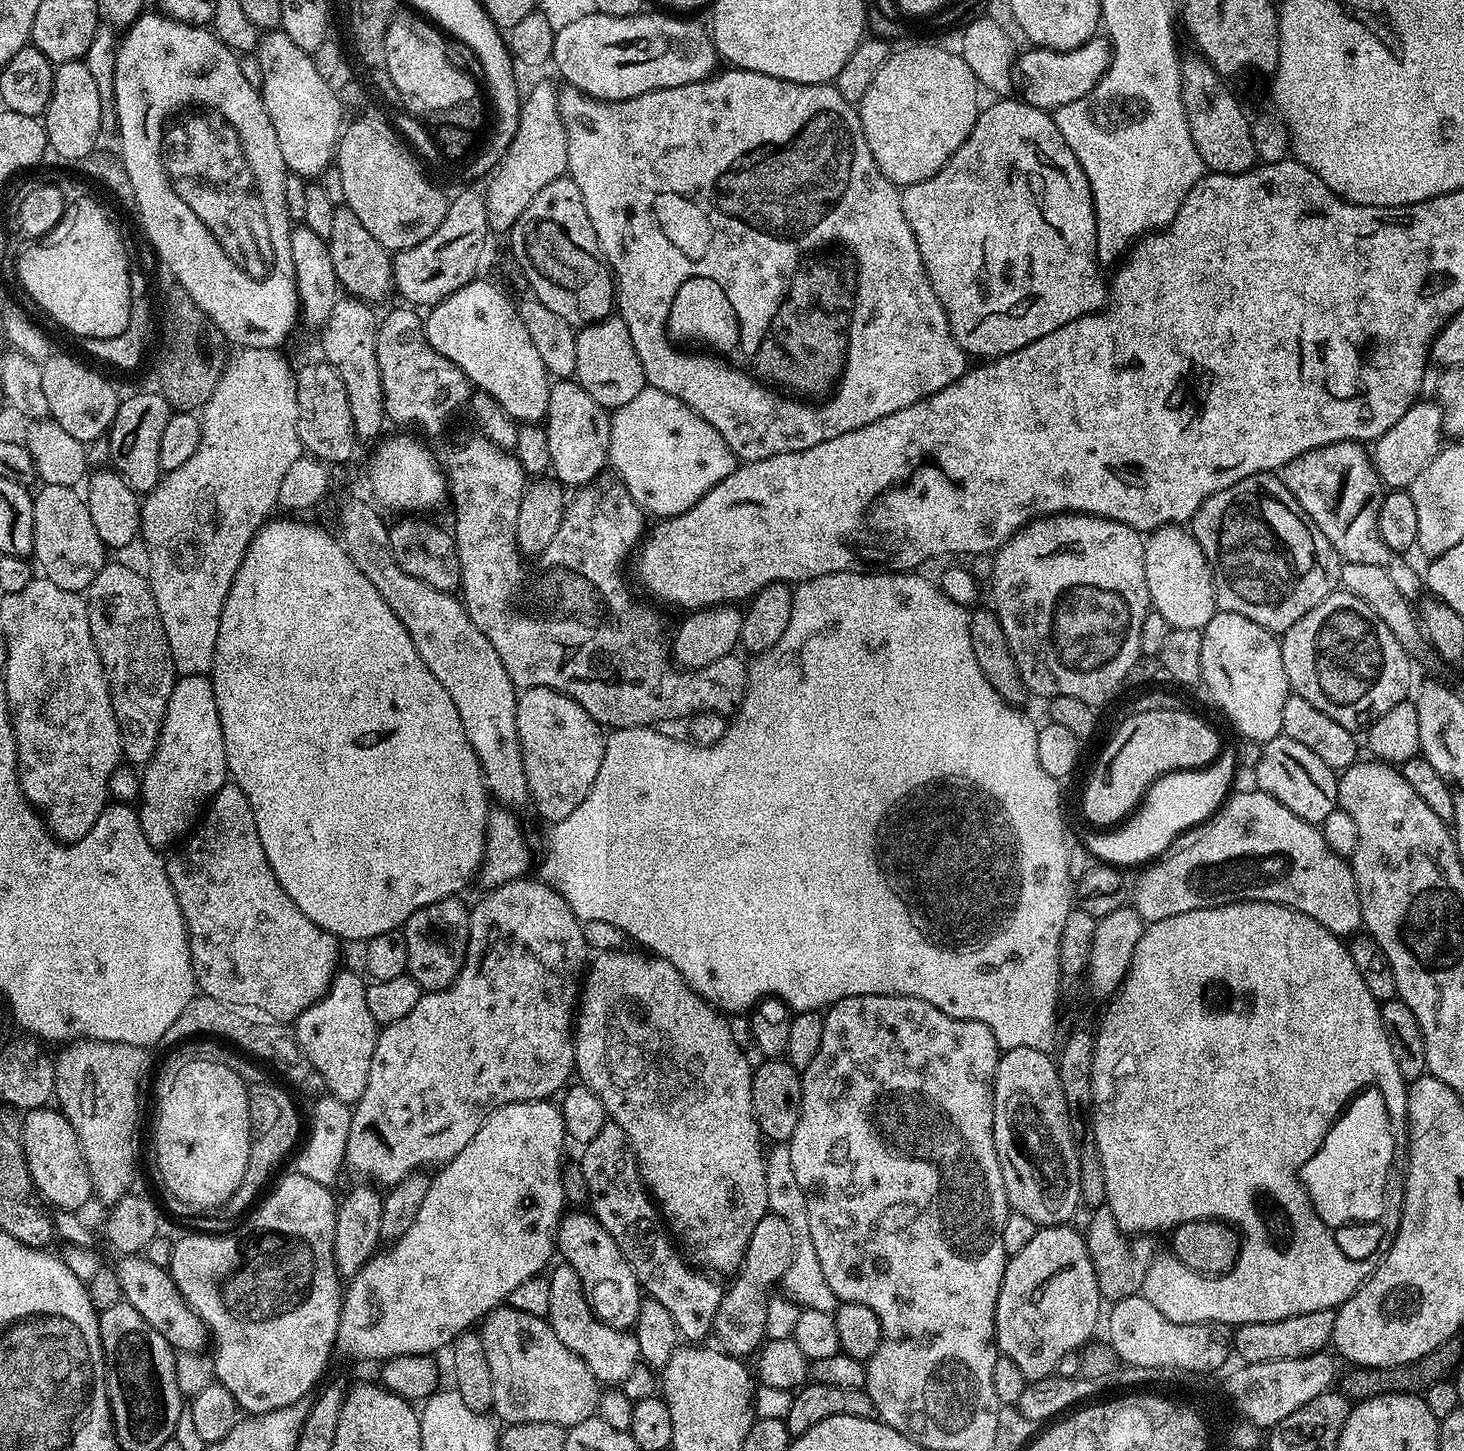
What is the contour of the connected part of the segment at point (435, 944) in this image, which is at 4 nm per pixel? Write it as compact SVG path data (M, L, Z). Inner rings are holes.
M448 897L420 907L402 931L407 942L407 973L423 991L439 992L452 986L467 958L471 915L459 897Z

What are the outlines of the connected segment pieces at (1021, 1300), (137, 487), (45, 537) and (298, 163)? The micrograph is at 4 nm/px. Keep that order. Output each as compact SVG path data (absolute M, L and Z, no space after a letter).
M1062 1226L1033 1231L1024 1249L1004 1265L1004 1284L996 1303L996 1347L1017 1364L1018 1370L1022 1370L1025 1381L1028 1382L1053 1375L1067 1352L1075 1353L1093 1339L1096 1315L1102 1307L1100 1291L1097 1289L1092 1265L1088 1261L1082 1260L1077 1268L1063 1270L1072 1254L1065 1231L1067 1229Z
M159 391L140 392L129 400L121 399L116 409L116 419L112 421L110 437L112 436L112 460L115 469L127 480L129 486L138 494L147 494L160 483L162 475L158 462L158 442L162 442L162 430L166 430L166 422L170 415L168 403Z
M44 484L41 492L35 493L32 505L34 506L34 560L42 571L43 579L54 582L62 590L87 593L97 574L104 569L106 563L106 549L94 530L94 518L90 518L87 499L76 493L75 487L54 486Z
M282 30L265 31L259 37L258 47L254 53L261 63L262 70L262 82L258 87L260 101L264 103L266 114L274 126L274 138L278 138L278 150L282 150L285 169L288 172L297 172L299 176L305 178L317 177L329 167L342 131L337 89L322 82L322 74L318 74L311 55L294 46L294 42L290 42L290 38Z

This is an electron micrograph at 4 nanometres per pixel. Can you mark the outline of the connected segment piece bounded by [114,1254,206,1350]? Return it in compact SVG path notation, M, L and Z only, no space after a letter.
M137 1254L134 1256L121 1255L120 1261L114 1264L116 1274L123 1284L123 1295L126 1297L127 1303L130 1302L137 1308L139 1317L148 1324L154 1326L159 1332L166 1333L168 1343L176 1350L188 1350L203 1338L204 1332L206 1336L206 1325L203 1320L190 1307L189 1301L185 1299L179 1285L172 1280L169 1269L167 1267L159 1268L152 1260L143 1260L143 1255Z

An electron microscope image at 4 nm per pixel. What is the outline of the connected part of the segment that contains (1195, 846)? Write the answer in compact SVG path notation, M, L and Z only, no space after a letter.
M1251 790L1252 792L1236 792L1225 799L1224 803L1204 821L1203 824L1189 828L1184 835L1179 836L1172 843L1171 848L1164 853L1163 856L1151 861L1147 866L1141 867L1140 872L1136 876L1136 881L1130 884L1130 906L1139 914L1140 919L1145 922L1161 920L1162 918L1174 918L1174 914L1186 914L1190 910L1202 910L1203 908L1217 908L1223 904L1238 904L1242 900L1261 900L1262 902L1270 902L1271 904L1281 904L1287 908L1298 910L1302 914L1306 914L1310 918L1314 918L1314 922L1318 922L1322 926L1326 926L1326 930L1330 930L1334 935L1346 938L1361 927L1360 918L1360 899L1356 894L1356 883L1352 877L1351 867L1344 863L1341 859L1333 856L1324 842L1324 833L1315 824L1308 824L1304 820L1293 815L1290 810L1286 810L1284 806L1278 803L1273 796L1261 792L1259 790Z

